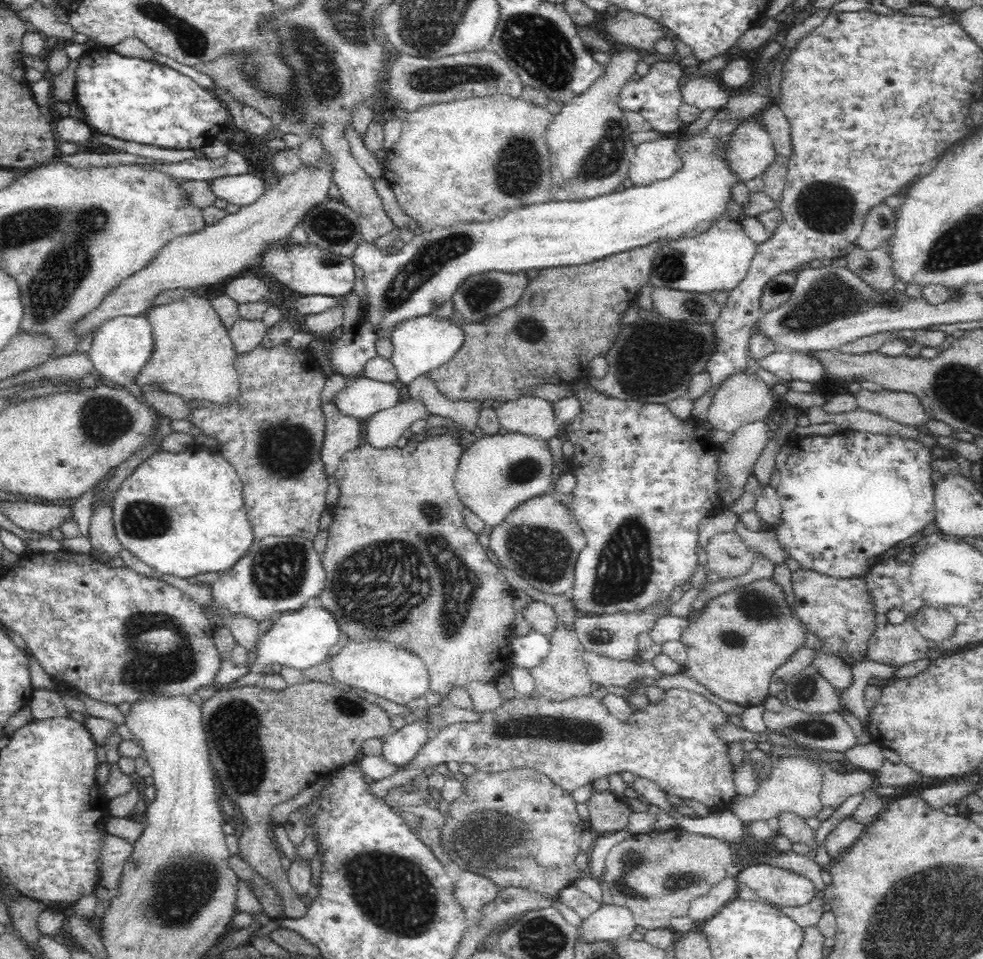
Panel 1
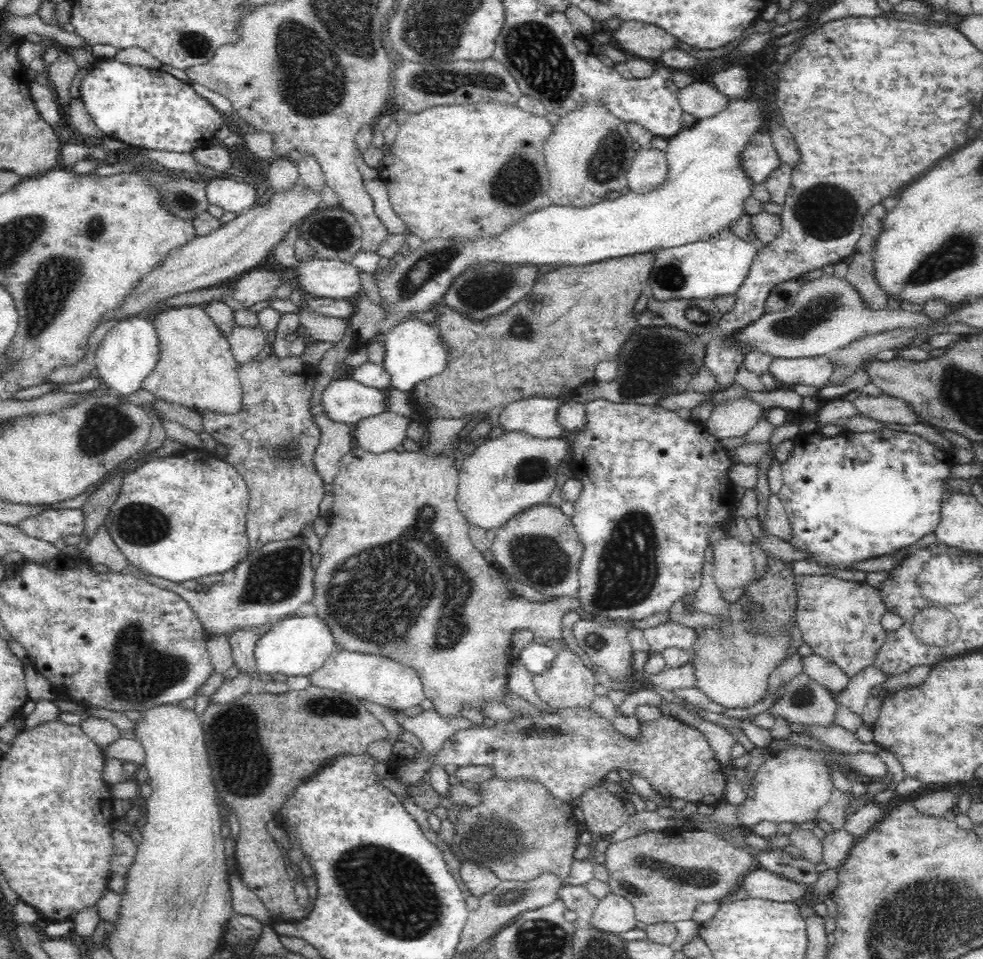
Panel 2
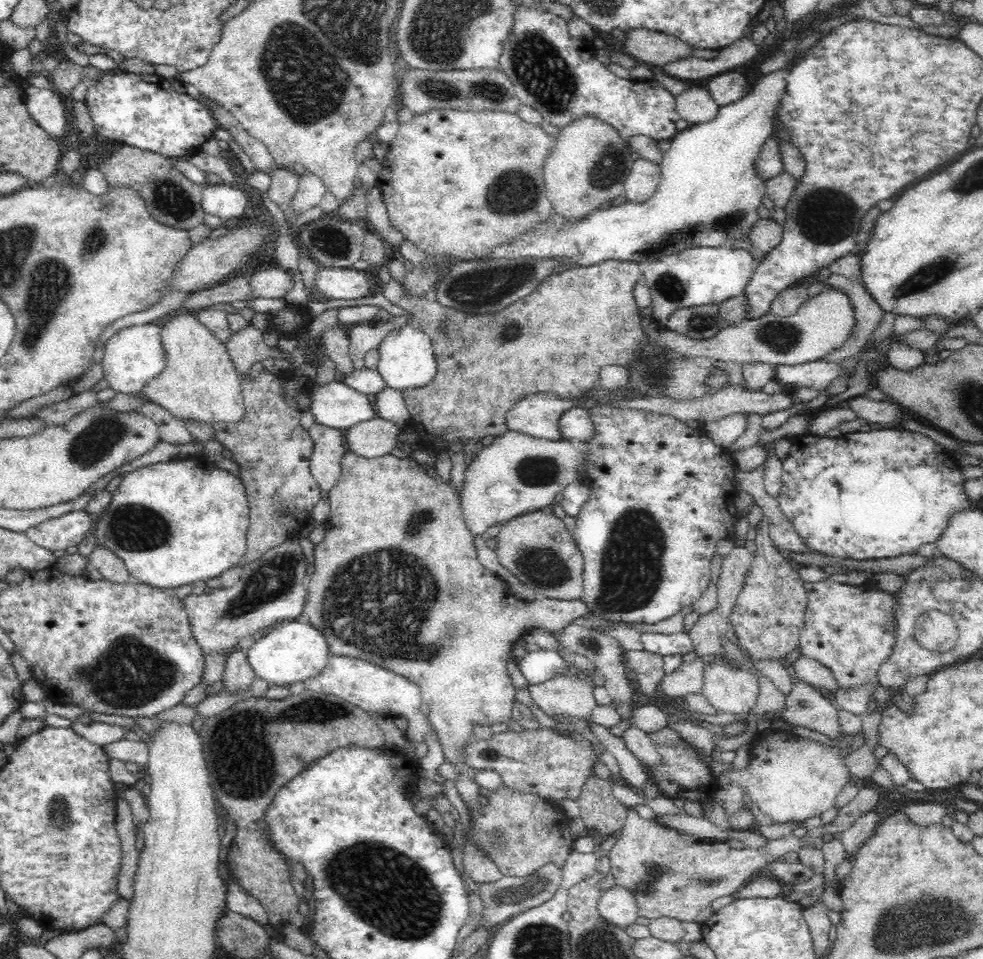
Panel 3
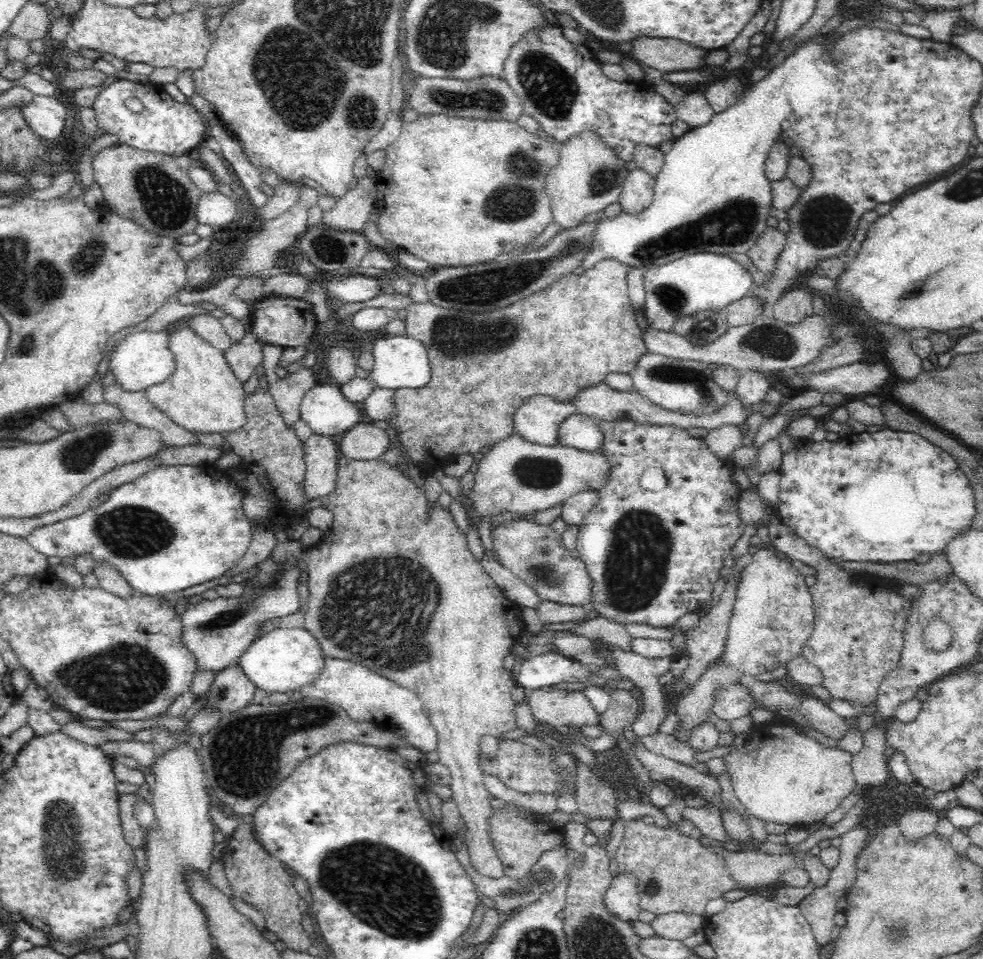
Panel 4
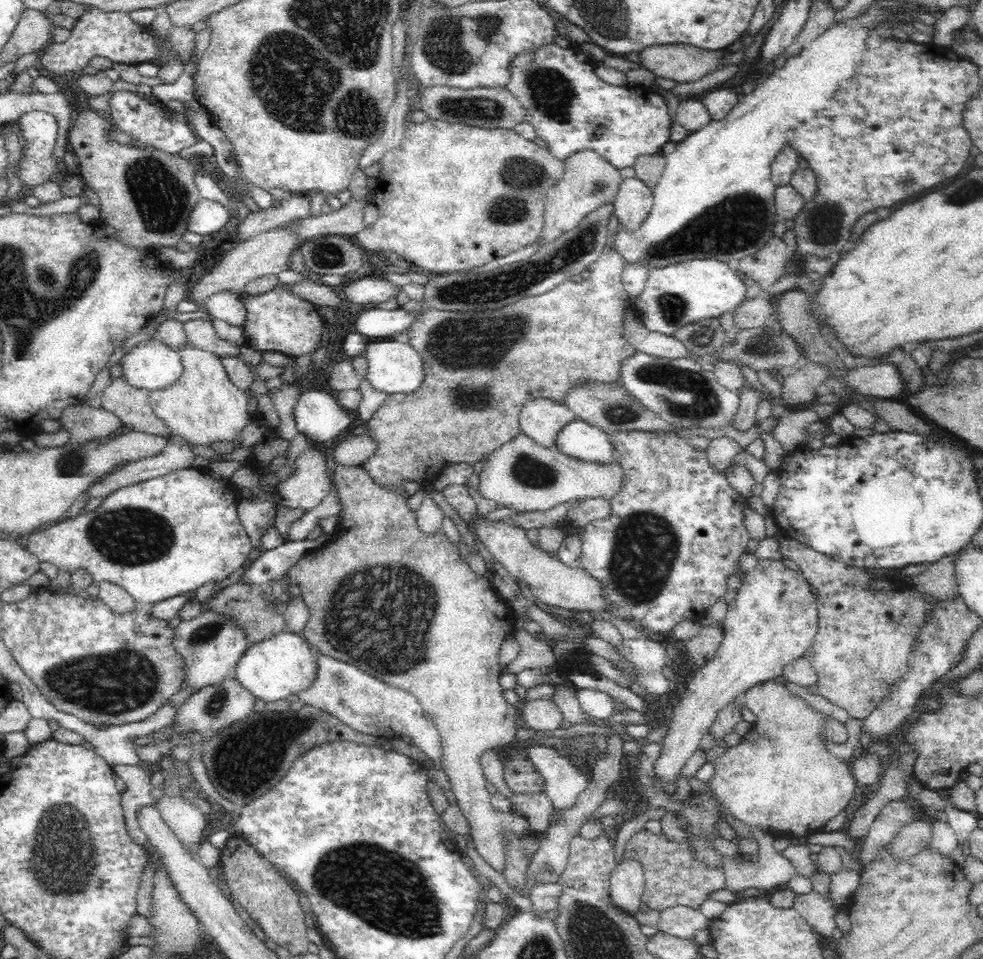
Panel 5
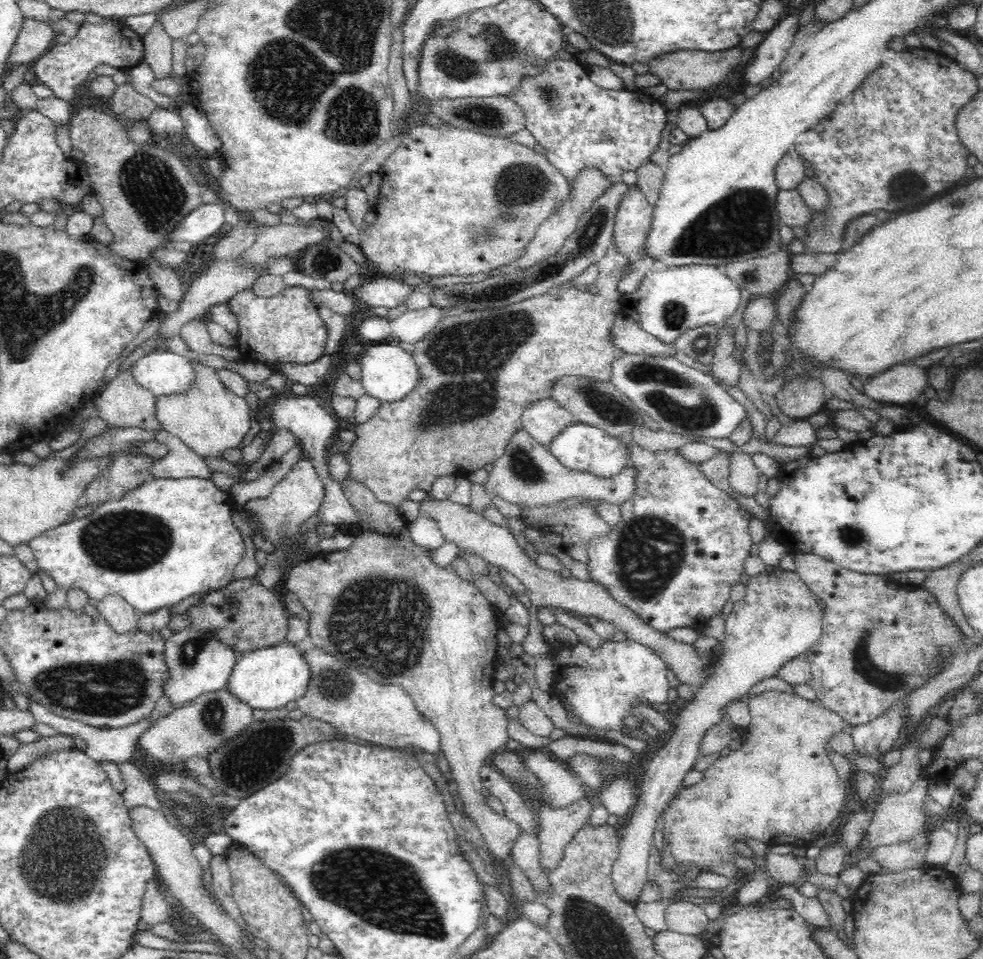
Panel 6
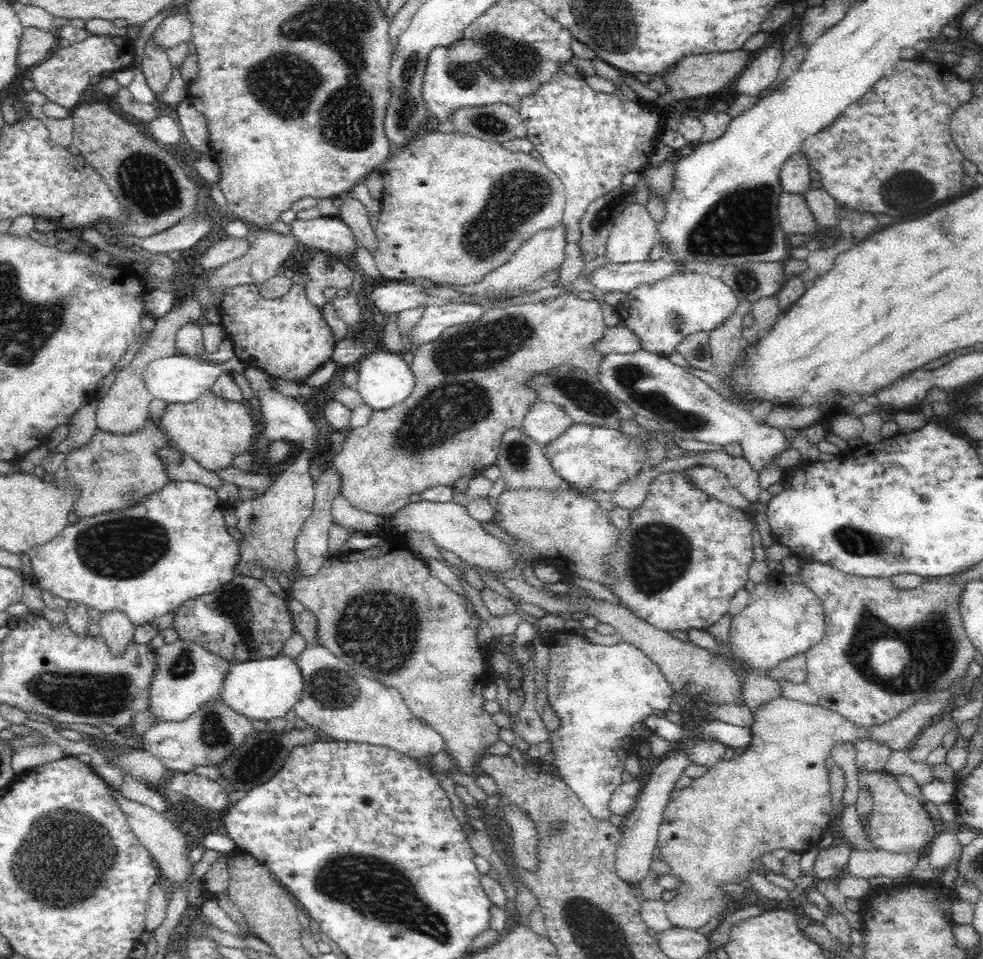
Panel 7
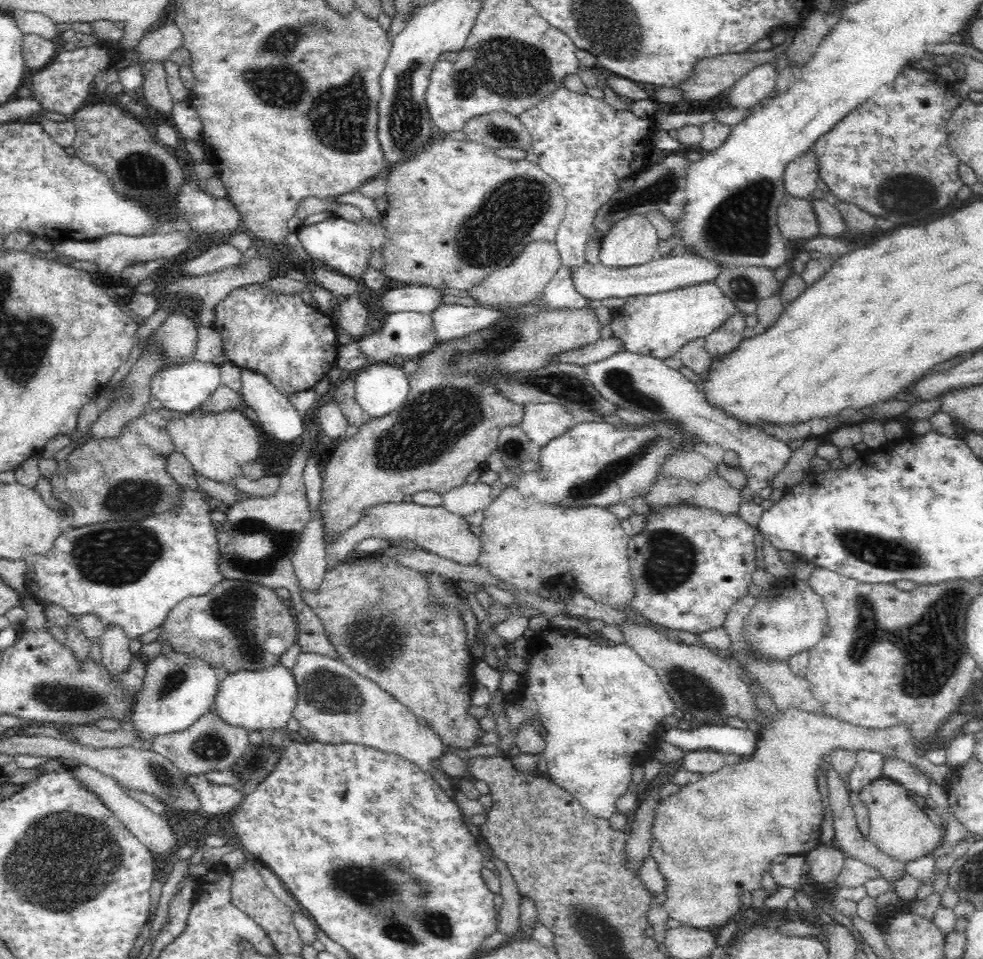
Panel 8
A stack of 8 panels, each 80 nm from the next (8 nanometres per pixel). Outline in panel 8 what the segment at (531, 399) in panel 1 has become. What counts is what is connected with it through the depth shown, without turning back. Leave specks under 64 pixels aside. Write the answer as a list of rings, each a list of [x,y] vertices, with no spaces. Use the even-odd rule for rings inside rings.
[[[528,403],[519,424],[526,436],[542,447],[568,432],[572,426],[572,415],[565,406],[556,403]]]

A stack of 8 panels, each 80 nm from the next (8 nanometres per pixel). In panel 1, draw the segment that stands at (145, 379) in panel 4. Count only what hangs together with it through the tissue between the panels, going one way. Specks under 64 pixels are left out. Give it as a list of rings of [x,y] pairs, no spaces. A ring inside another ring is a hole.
[[[144,314],[138,316],[113,316],[103,320],[95,329],[92,344],[88,348],[88,358],[94,368],[108,377],[113,385],[128,389],[134,396],[140,396],[140,388],[135,384],[125,384],[130,375],[135,375],[148,360],[153,349],[152,331]]]

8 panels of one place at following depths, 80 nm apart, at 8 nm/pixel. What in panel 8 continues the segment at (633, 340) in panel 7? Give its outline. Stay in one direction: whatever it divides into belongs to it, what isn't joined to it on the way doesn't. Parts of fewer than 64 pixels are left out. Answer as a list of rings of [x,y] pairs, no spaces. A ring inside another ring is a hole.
[[[610,336],[610,338],[598,339],[596,342],[587,344],[579,350],[572,350],[562,354],[556,362],[574,363],[586,367],[590,363],[595,363],[604,358],[608,358],[618,352],[626,351],[626,343],[620,337]]]

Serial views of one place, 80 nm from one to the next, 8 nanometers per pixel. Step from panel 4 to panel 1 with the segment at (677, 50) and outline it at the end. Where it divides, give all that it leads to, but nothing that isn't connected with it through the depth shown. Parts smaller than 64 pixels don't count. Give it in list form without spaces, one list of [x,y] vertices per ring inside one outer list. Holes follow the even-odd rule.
[[[619,9],[614,16],[604,12],[604,16],[596,18],[596,22],[606,28],[606,34],[617,43],[649,53],[654,53],[652,44],[665,33],[662,25],[651,17],[630,10]]]

